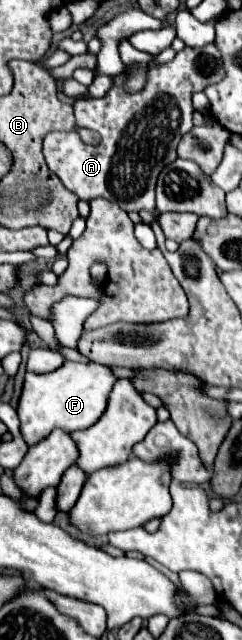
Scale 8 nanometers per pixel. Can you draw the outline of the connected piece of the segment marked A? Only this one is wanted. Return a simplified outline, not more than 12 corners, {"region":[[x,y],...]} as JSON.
{"region":[[184,47],[76,101],[86,145],[48,133],[44,157],[82,201],[152,211],[192,129],[194,91],[226,77],[220,49]]}

